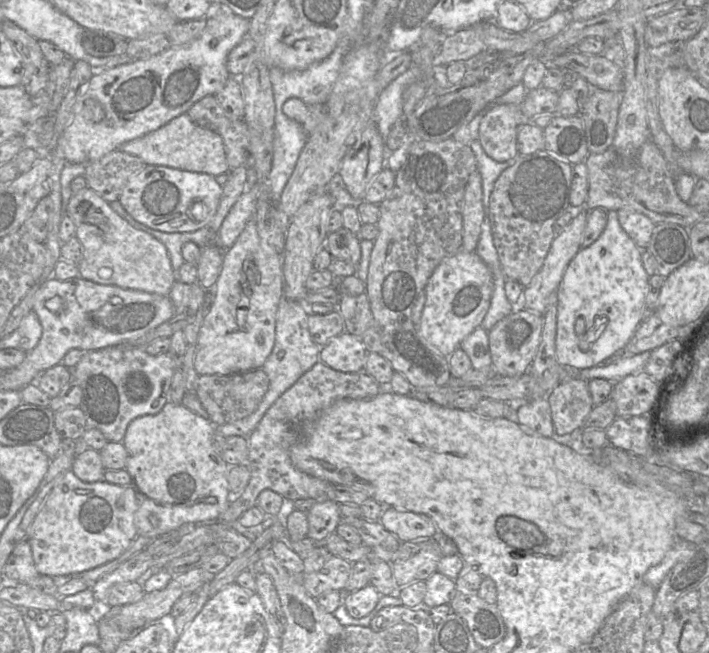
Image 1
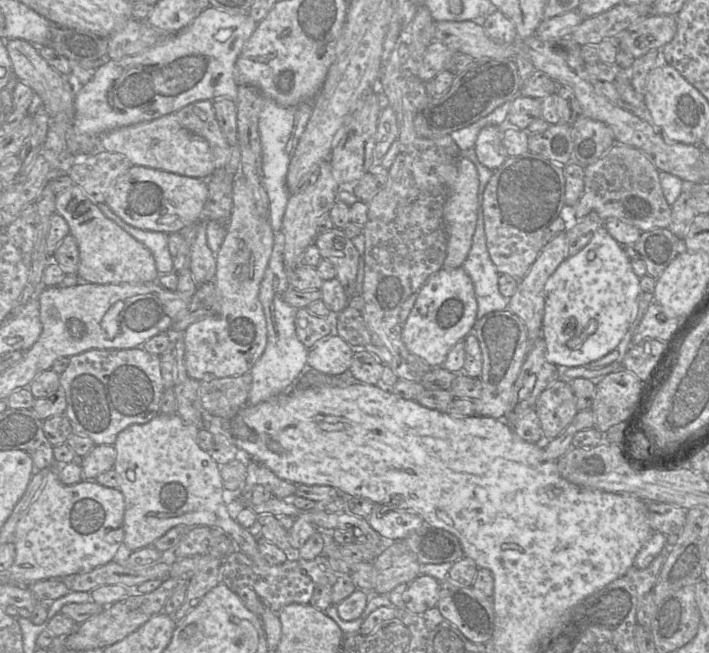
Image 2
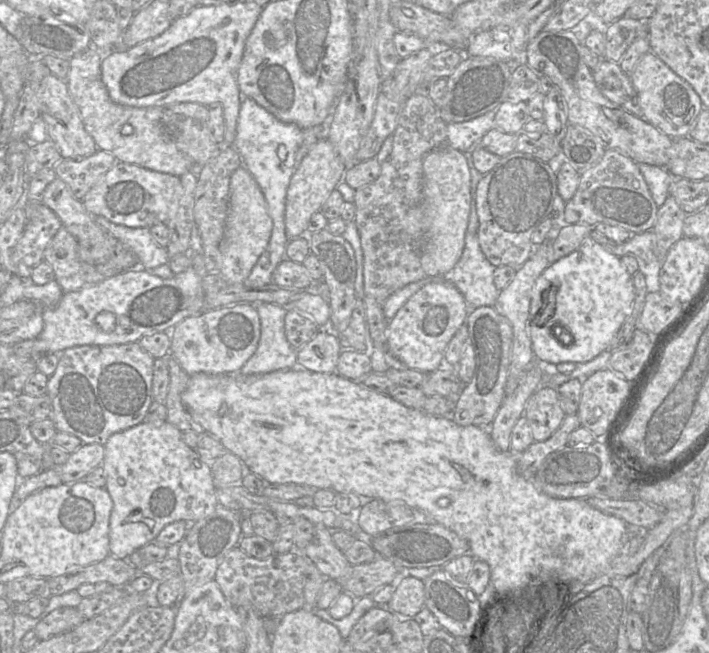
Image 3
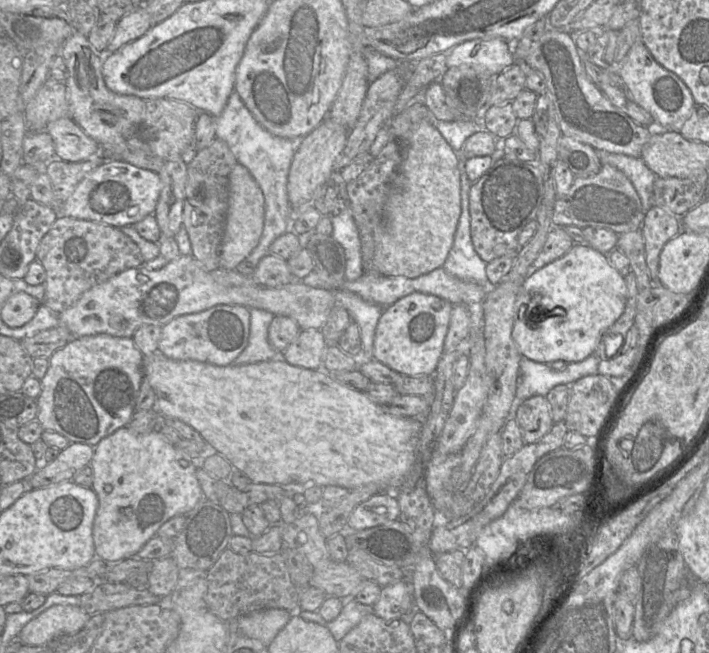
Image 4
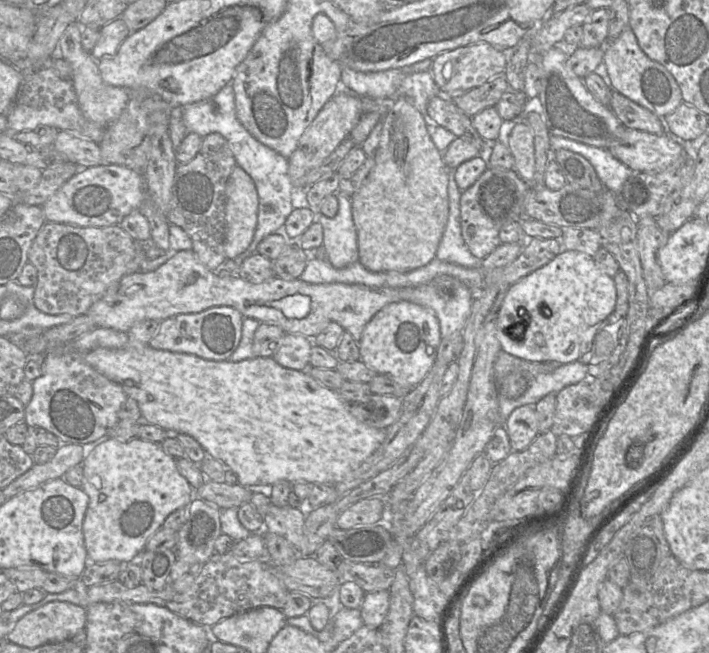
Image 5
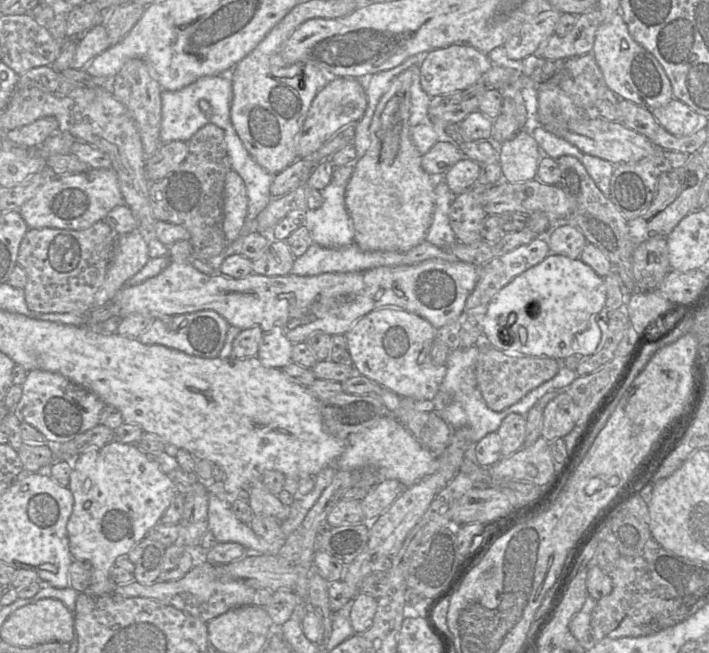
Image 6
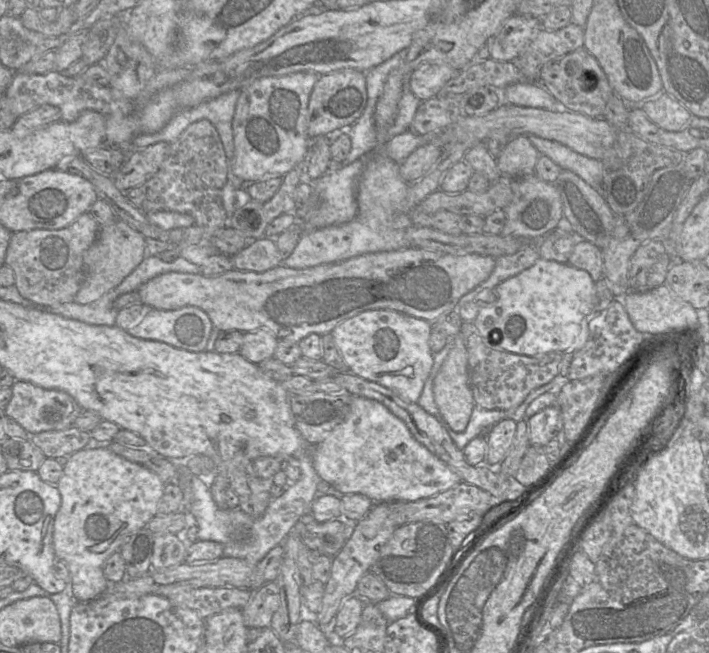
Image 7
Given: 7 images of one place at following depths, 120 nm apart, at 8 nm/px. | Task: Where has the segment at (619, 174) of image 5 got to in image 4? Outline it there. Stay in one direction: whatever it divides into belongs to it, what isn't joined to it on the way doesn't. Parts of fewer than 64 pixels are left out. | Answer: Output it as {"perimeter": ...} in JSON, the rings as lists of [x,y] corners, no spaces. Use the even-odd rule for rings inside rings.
{"perimeter":[[[598,150],[597,154],[602,165],[611,165],[626,175],[636,189],[645,209],[653,206],[653,185],[657,175],[649,169],[641,158],[603,150]]]}

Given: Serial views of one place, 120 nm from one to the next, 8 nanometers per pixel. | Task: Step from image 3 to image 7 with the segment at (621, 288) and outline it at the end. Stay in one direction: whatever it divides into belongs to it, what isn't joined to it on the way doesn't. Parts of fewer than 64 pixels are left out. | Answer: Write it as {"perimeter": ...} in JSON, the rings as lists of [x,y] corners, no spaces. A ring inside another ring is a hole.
{"perimeter":[[[539,258],[531,267],[494,288],[495,300],[483,305],[473,321],[486,346],[515,354],[535,356],[548,352],[573,352],[582,349],[589,338],[589,320],[596,298],[595,281],[590,274],[553,260]]]}

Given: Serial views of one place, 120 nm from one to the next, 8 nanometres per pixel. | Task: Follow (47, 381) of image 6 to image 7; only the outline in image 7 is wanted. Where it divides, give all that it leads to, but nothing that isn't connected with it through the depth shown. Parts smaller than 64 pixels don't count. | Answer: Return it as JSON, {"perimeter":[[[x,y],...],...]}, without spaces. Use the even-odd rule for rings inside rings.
{"perimeter":[[[23,380],[16,381],[11,388],[12,398],[5,406],[5,413],[29,433],[71,428],[83,411],[78,402],[63,390],[45,389]]]}

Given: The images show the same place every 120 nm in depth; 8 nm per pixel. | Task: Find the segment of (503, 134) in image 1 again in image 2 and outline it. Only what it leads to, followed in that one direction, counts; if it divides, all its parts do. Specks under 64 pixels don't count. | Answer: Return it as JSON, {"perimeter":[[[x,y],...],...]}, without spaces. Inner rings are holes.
{"perimeter":[[[485,126],[480,130],[474,146],[479,162],[493,171],[508,158],[502,145],[502,135],[500,126]]]}

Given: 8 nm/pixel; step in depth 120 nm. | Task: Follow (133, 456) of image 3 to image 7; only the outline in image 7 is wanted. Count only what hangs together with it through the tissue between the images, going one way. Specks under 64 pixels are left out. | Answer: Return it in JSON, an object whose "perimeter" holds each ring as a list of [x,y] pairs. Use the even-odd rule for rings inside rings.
{"perimeter":[[[96,447],[91,449],[84,448],[73,453],[68,458],[68,461],[63,466],[63,475],[56,484],[56,487],[58,488],[61,495],[61,506],[54,519],[53,544],[56,558],[62,559],[66,562],[72,577],[71,584],[66,584],[66,589],[63,592],[72,595],[75,603],[87,602],[92,599],[96,599],[106,592],[110,585],[103,574],[103,566],[107,558],[113,553],[119,552],[120,548],[130,537],[130,535],[137,530],[146,527],[148,522],[157,514],[157,506],[160,498],[163,495],[164,486],[165,484],[161,481],[161,479],[147,467],[139,463],[131,462],[121,456],[116,455],[107,447]]]}

